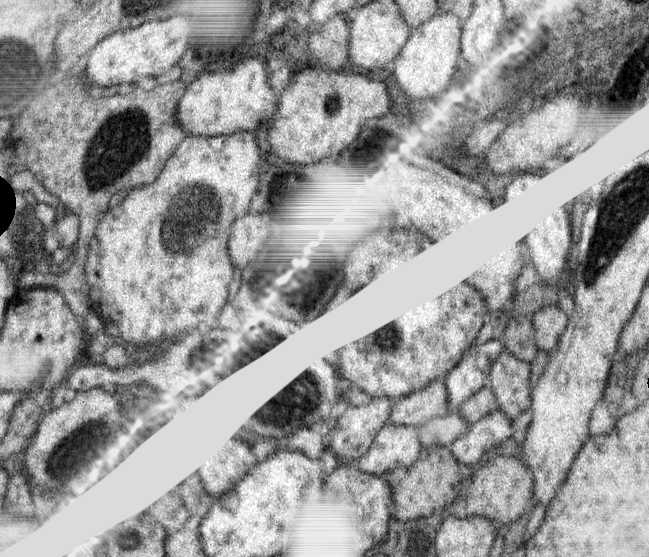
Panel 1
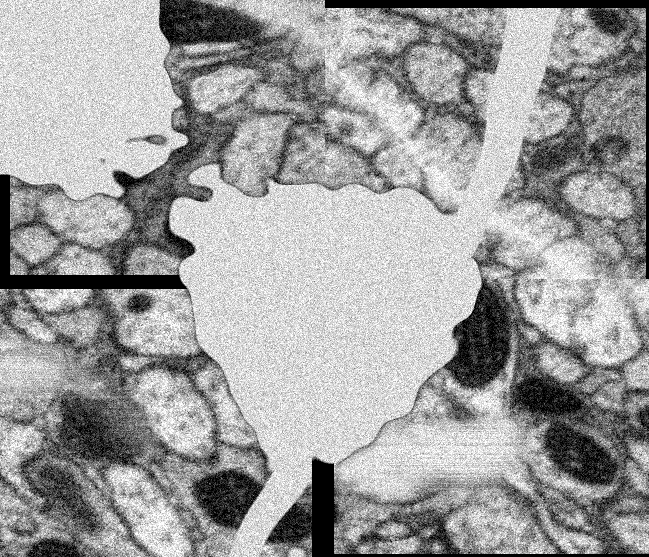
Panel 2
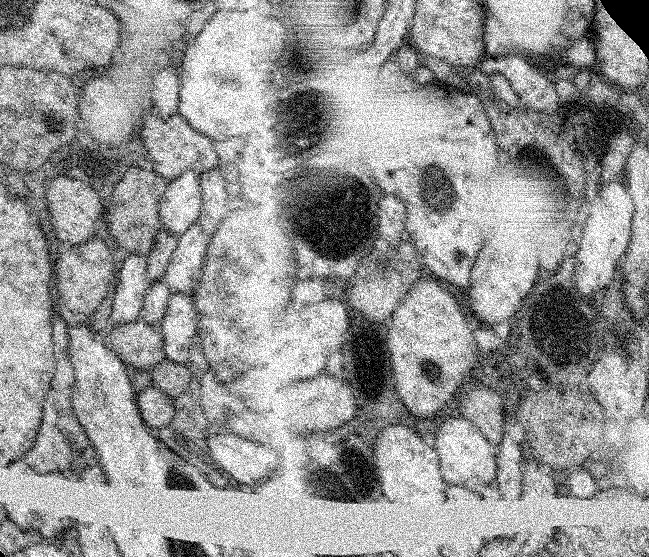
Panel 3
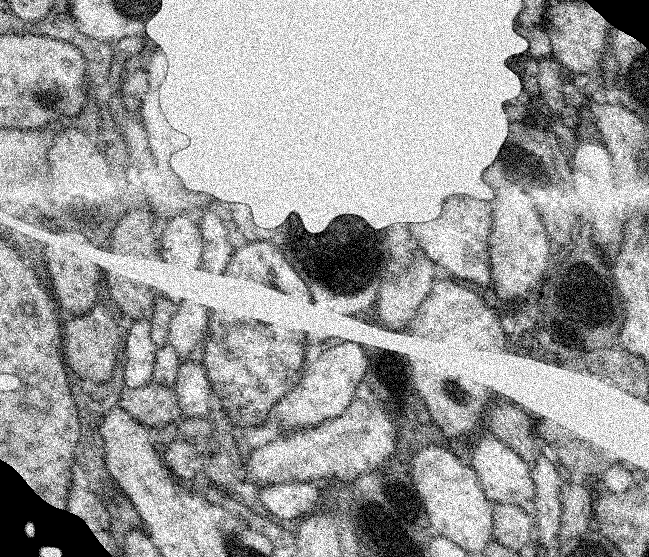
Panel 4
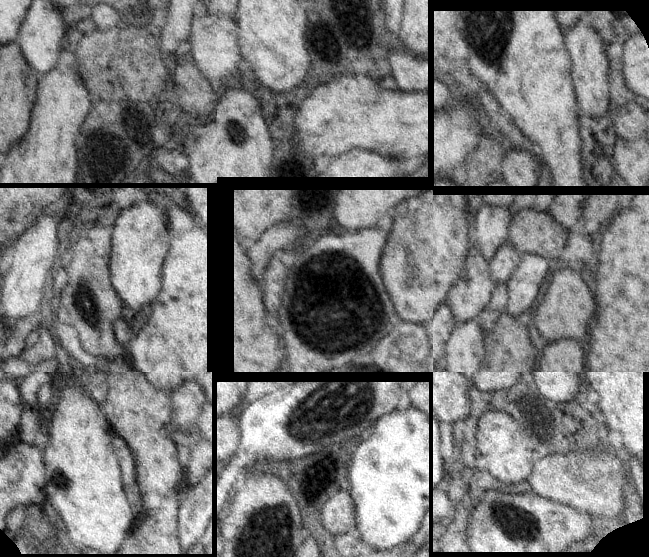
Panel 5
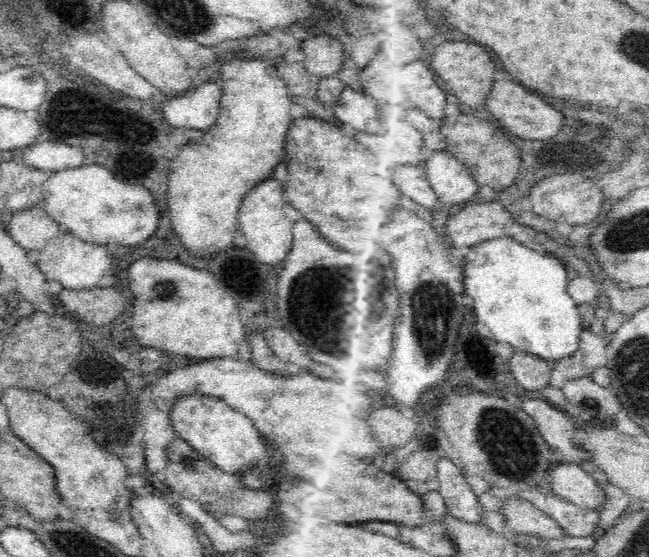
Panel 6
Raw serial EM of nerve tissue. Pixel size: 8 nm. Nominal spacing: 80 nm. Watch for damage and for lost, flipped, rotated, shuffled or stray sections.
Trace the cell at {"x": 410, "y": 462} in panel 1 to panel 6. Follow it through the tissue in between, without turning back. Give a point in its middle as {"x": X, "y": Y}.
{"x": 452, "y": 182}

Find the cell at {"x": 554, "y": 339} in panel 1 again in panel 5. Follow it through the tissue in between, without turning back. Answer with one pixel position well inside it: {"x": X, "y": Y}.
{"x": 521, "y": 172}

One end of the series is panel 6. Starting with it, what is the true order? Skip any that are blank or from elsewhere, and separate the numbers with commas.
6, 5, 4, 3, 2, 1

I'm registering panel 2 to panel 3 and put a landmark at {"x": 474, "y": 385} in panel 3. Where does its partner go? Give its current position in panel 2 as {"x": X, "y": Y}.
{"x": 105, "y": 332}

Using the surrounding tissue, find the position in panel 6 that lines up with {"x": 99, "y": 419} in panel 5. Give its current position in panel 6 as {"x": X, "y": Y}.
{"x": 331, "y": 531}

